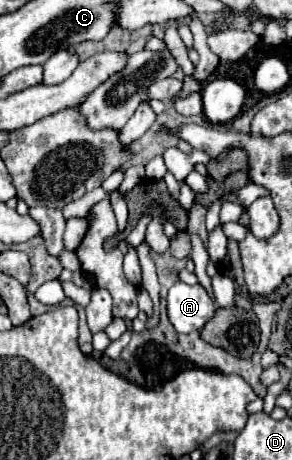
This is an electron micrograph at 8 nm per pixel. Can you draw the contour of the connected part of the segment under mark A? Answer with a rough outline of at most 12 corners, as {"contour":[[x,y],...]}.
{"contour":[[176,282],[168,318],[178,334],[204,328],[216,308],[206,290]]}

